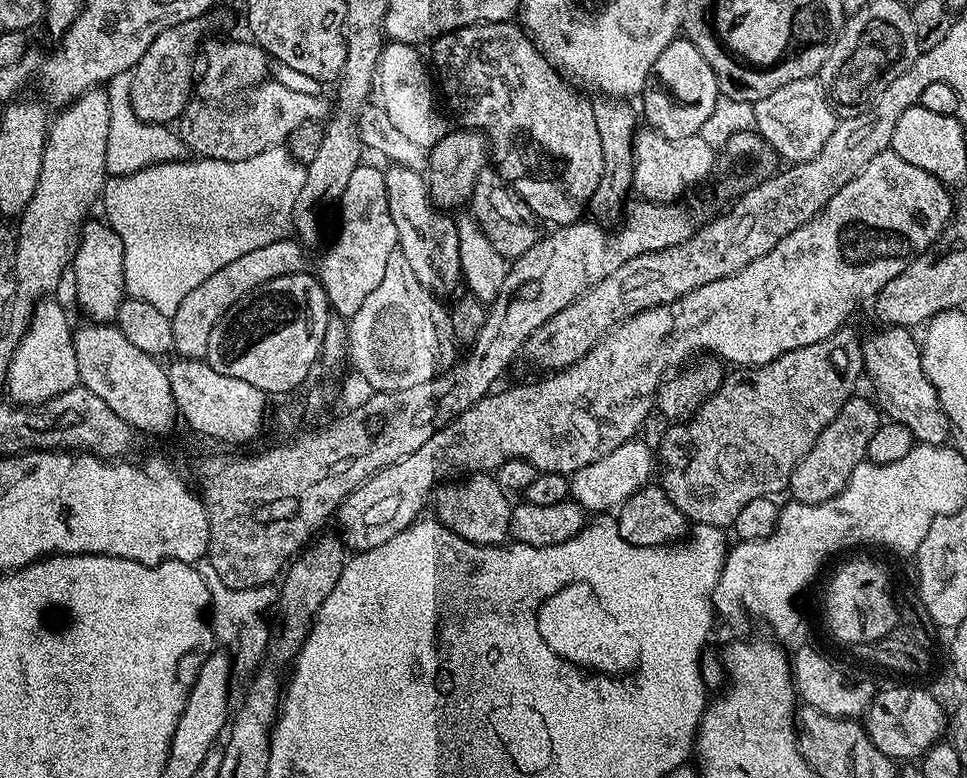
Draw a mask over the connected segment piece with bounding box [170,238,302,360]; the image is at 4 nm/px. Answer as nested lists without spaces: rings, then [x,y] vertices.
[[[289,238],[270,242],[270,246],[258,246],[258,250],[250,250],[250,254],[242,254],[242,258],[236,258],[222,270],[216,270],[206,278],[199,286],[194,286],[186,298],[178,306],[178,310],[170,317],[174,330],[174,342],[172,343],[175,355],[185,360],[203,360],[207,357],[210,346],[210,330],[250,290],[262,286],[262,282],[270,282],[270,278],[282,278],[286,274],[297,271],[296,259],[302,251],[301,245],[295,239]]]

